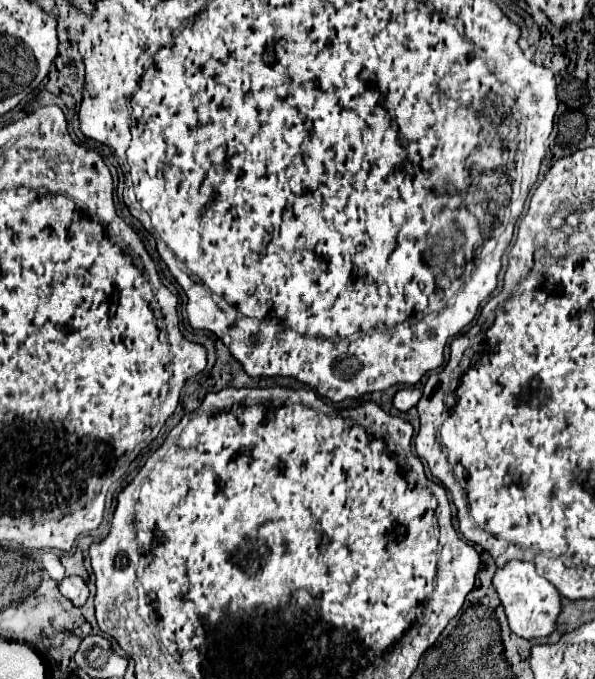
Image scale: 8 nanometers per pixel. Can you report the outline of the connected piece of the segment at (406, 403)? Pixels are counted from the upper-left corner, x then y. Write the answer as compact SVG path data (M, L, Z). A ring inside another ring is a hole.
M404 387L404 389L396 391L392 401L398 411L408 411L410 407L414 407L418 403L420 397L422 397L422 391L418 387Z

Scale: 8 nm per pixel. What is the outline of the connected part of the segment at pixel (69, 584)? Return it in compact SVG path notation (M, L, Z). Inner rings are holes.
M76 575L64 577L64 579L58 583L58 589L60 589L60 593L62 593L66 599L70 599L76 607L82 607L82 605L86 603L86 599L88 599L88 585L86 585L86 581L84 581L82 577L76 577Z

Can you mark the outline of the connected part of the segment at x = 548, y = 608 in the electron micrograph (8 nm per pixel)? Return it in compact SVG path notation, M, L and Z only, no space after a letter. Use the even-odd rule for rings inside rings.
M508 561L504 567L498 567L494 577L492 577L492 585L500 597L500 603L506 611L508 617L508 625L510 629L524 637L524 639L538 639L538 637L546 637L554 631L554 621L560 613L560 593L556 591L556 587L546 581L544 577L540 577L536 573L534 563L526 563L526 561Z

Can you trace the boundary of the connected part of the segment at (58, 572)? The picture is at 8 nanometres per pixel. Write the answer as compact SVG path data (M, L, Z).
M42 551L42 553L40 553L40 561L42 561L44 571L46 571L54 581L60 581L60 579L64 577L64 567L60 565L58 553L54 553L54 551Z

